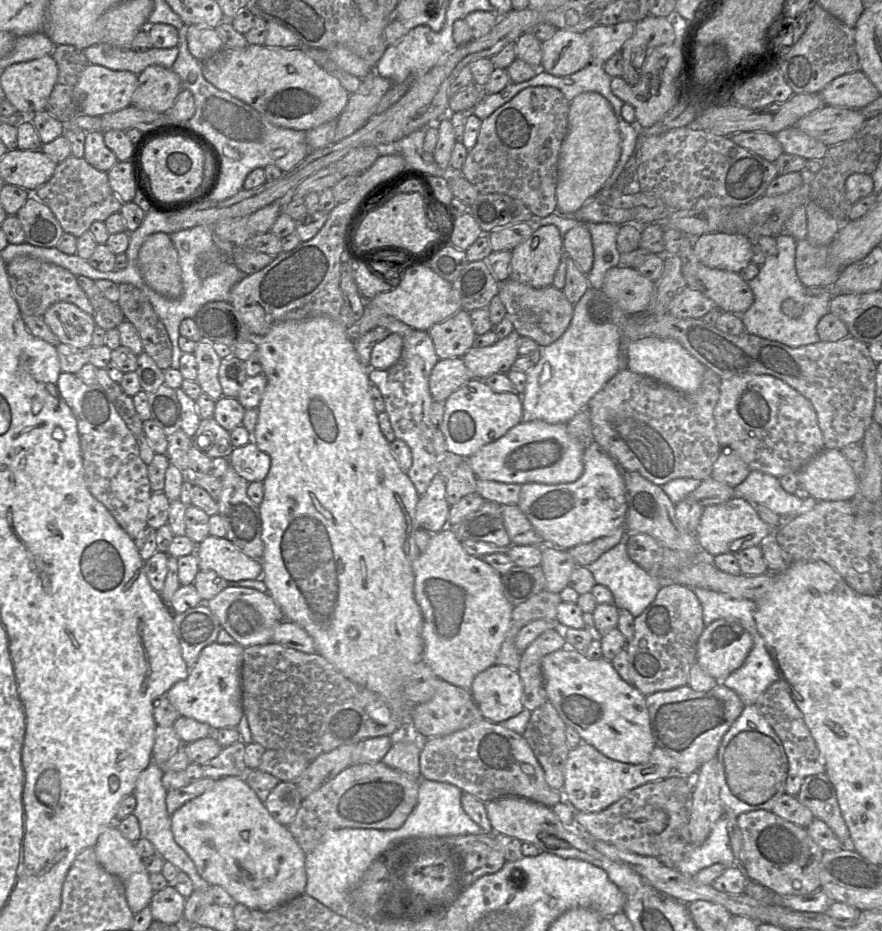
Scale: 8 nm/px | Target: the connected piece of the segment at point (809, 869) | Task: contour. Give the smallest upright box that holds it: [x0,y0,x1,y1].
[737,809,824,896]

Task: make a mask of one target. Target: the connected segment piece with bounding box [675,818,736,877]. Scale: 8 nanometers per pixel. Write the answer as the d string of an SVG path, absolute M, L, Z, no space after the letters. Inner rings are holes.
M718 820L703 844L690 847L675 869L687 876L694 877L702 869L720 863L726 867L736 864L727 830L727 821Z

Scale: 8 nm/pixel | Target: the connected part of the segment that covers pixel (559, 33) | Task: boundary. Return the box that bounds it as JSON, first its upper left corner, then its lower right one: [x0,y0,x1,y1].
[540,29,593,76]

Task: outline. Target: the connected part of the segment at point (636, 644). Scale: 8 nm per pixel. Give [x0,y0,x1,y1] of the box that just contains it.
[625,583,704,697]

